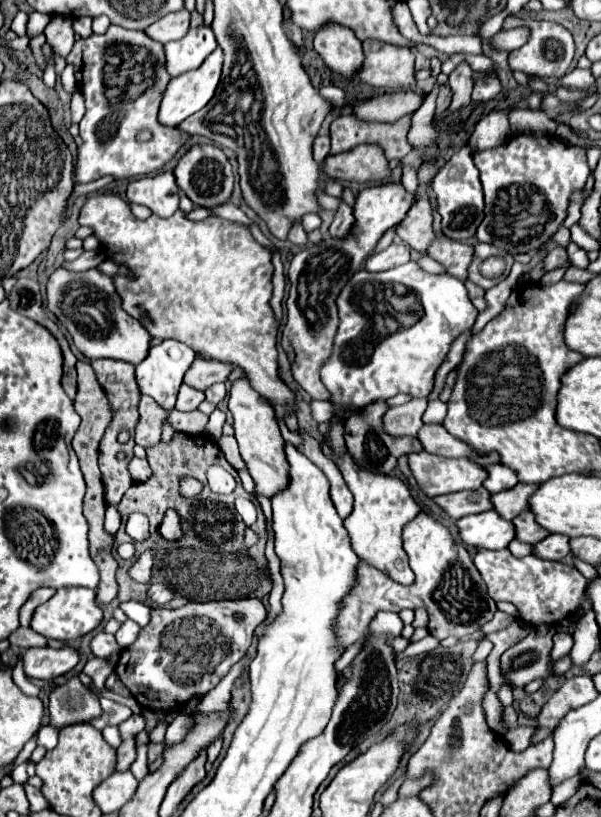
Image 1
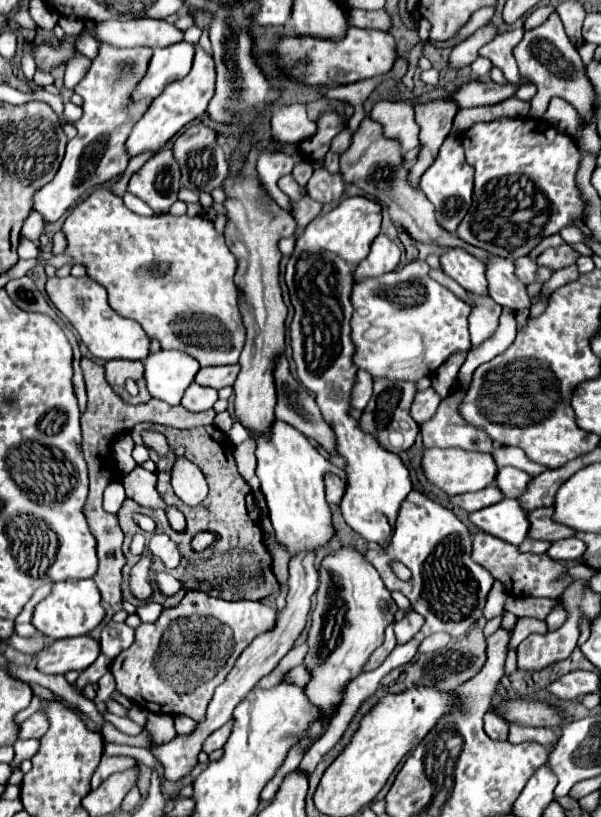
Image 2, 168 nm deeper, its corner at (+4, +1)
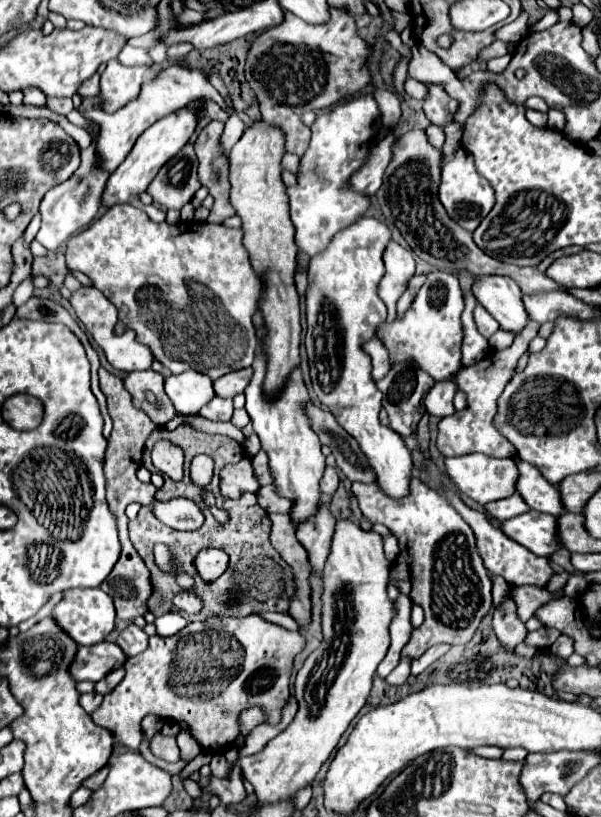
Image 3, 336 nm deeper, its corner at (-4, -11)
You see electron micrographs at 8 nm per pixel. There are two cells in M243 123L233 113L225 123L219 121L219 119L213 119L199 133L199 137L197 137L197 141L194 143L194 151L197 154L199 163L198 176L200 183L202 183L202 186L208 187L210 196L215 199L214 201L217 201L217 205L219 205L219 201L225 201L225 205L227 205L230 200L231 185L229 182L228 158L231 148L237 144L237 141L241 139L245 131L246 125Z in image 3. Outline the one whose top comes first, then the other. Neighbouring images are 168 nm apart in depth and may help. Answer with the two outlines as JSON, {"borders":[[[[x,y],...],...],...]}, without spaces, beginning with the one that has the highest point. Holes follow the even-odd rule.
{"borders":[[[[235,114],[232,115],[225,121],[222,137],[219,138],[220,149],[225,158],[229,158],[231,148],[237,144],[237,141],[241,139],[246,125],[243,124]]],[[[213,119],[206,126],[199,133],[199,137],[197,137],[197,141],[194,143],[194,151],[197,154],[199,163],[198,176],[202,186],[208,187],[210,196],[215,199],[214,201],[217,201],[217,205],[219,205],[219,201],[225,201],[225,205],[227,205],[230,200],[231,190],[229,182],[229,161],[228,158],[223,156],[219,141],[219,138],[223,134],[224,123],[219,121],[219,119]]]]}

